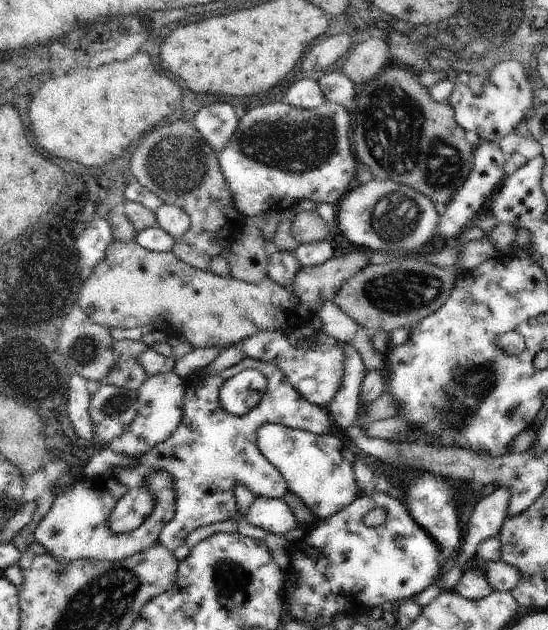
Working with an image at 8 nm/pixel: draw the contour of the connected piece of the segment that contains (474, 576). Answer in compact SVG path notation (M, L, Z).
M499 537L485 539L477 547L473 561L475 561L475 565L471 569L465 569L465 573L457 581L457 587L453 589L453 593L461 595L463 599L479 601L479 599L485 599L489 593L493 593L493 587L489 585L489 579L485 577L483 567L489 565L489 563L501 561L501 541L499 541Z

